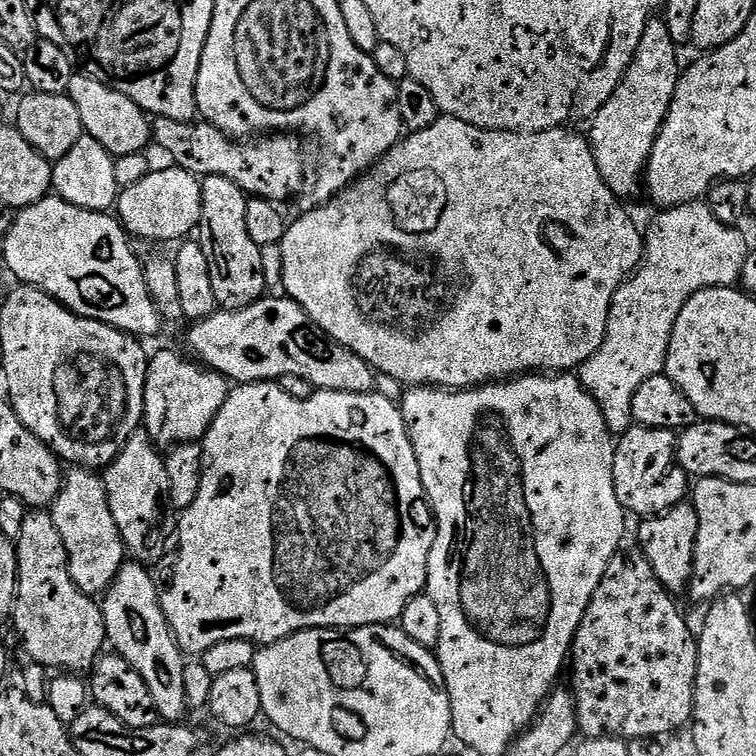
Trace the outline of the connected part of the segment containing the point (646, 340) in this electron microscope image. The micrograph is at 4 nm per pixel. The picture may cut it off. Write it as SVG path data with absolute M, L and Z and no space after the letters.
M703 199L665 208L655 214L657 216L653 218L652 225L643 233L644 257L640 259L640 267L624 281L612 299L606 338L595 354L578 369L584 388L598 402L602 418L606 418L606 426L616 438L634 426L632 403L634 394L638 394L638 386L664 372L670 334L674 330L674 322L678 322L678 314L682 314L682 306L686 306L686 302L690 302L690 298L694 298L694 294L703 288L727 288L735 285L750 251L747 238L740 233L741 229L718 222Z

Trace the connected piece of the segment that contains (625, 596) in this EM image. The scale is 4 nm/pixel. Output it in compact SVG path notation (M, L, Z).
M621 550L616 553L616 557L606 566L606 574L602 582L598 582L598 590L594 590L594 598L590 598L590 606L586 606L586 614L582 614L582 622L576 631L576 637L572 643L570 653L570 672L572 668L572 685L570 691L576 701L576 727L587 738L602 738L603 736L618 736L622 740L632 740L652 737L664 738L667 732L672 732L675 728L680 728L693 719L696 706L696 675L698 674L698 640L688 629L688 624L684 621L684 616L680 613L680 608L675 604L673 593L667 592L658 582L650 562L643 552L633 550Z

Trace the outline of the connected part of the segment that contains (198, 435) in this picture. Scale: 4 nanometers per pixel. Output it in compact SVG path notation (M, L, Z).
M160 352L148 361L143 427L148 437L164 450L171 450L177 444L203 441L230 391L228 377L195 359L187 359L183 360L176 352Z

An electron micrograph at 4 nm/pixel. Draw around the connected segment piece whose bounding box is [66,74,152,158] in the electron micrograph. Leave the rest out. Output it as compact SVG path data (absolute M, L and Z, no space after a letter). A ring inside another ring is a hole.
M73 74L68 83L66 95L74 102L74 106L78 106L78 118L82 118L82 126L86 135L97 140L114 158L144 152L147 149L147 144L150 144L152 140L150 117L137 104L130 102L130 98L126 98L126 94L118 94L118 90L114 90L109 84L103 84L101 80L93 76Z

